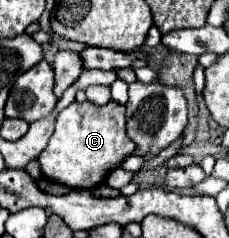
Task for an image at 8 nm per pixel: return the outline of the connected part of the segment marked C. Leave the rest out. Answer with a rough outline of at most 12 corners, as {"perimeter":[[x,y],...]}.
{"perimeter":[[125,107],[59,113],[37,159],[47,179],[95,189],[133,153]]}

